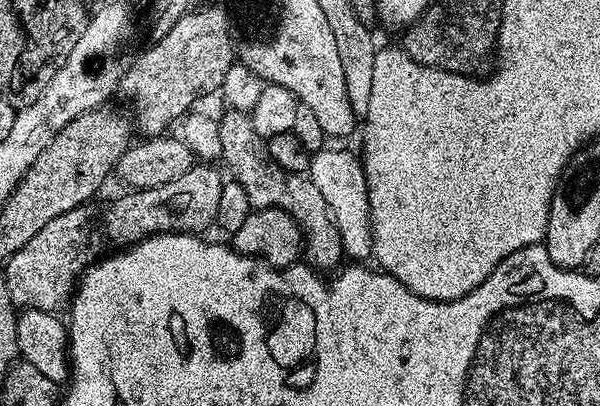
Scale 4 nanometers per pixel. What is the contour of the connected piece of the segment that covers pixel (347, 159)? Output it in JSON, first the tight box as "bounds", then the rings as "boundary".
{"bounds":[308,147,372,261],"boundary":[[[325,147],[311,156],[308,174],[326,200],[345,254],[354,261],[368,259],[372,254],[372,224],[369,221],[369,195],[361,158],[344,149]]]}

